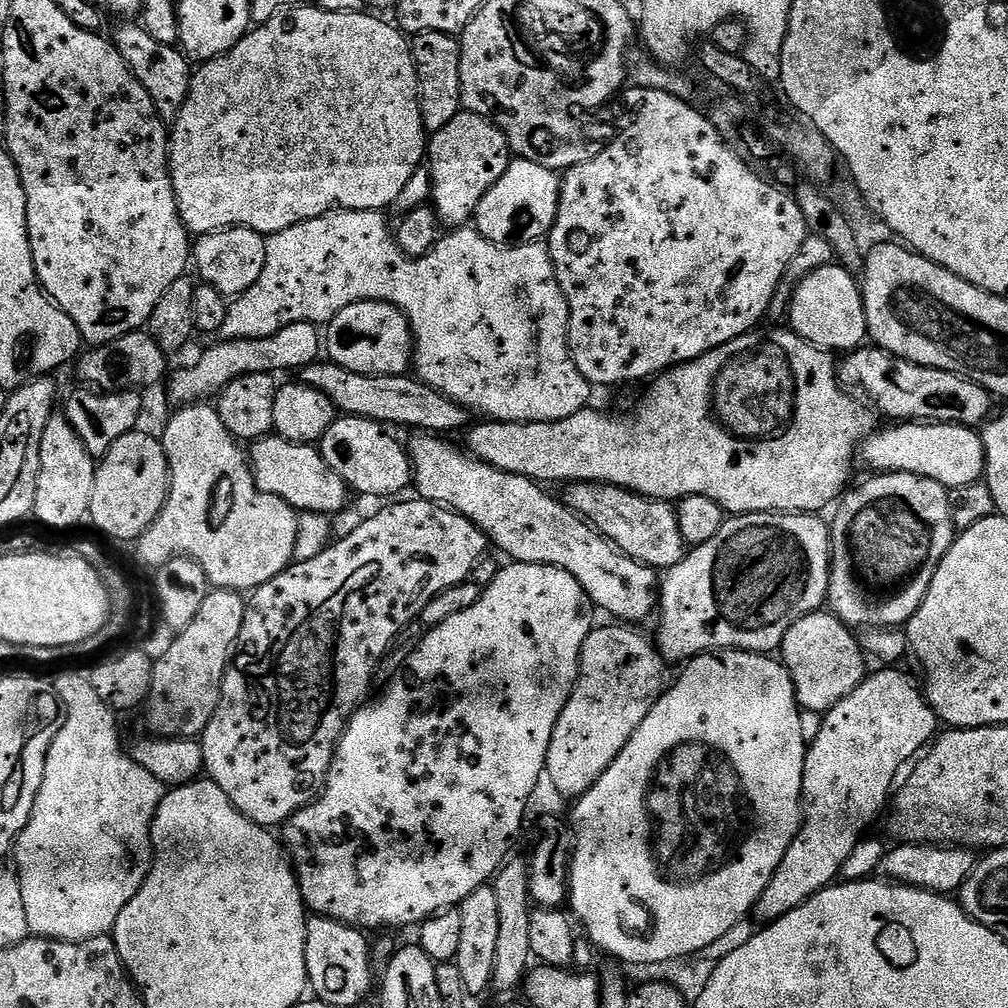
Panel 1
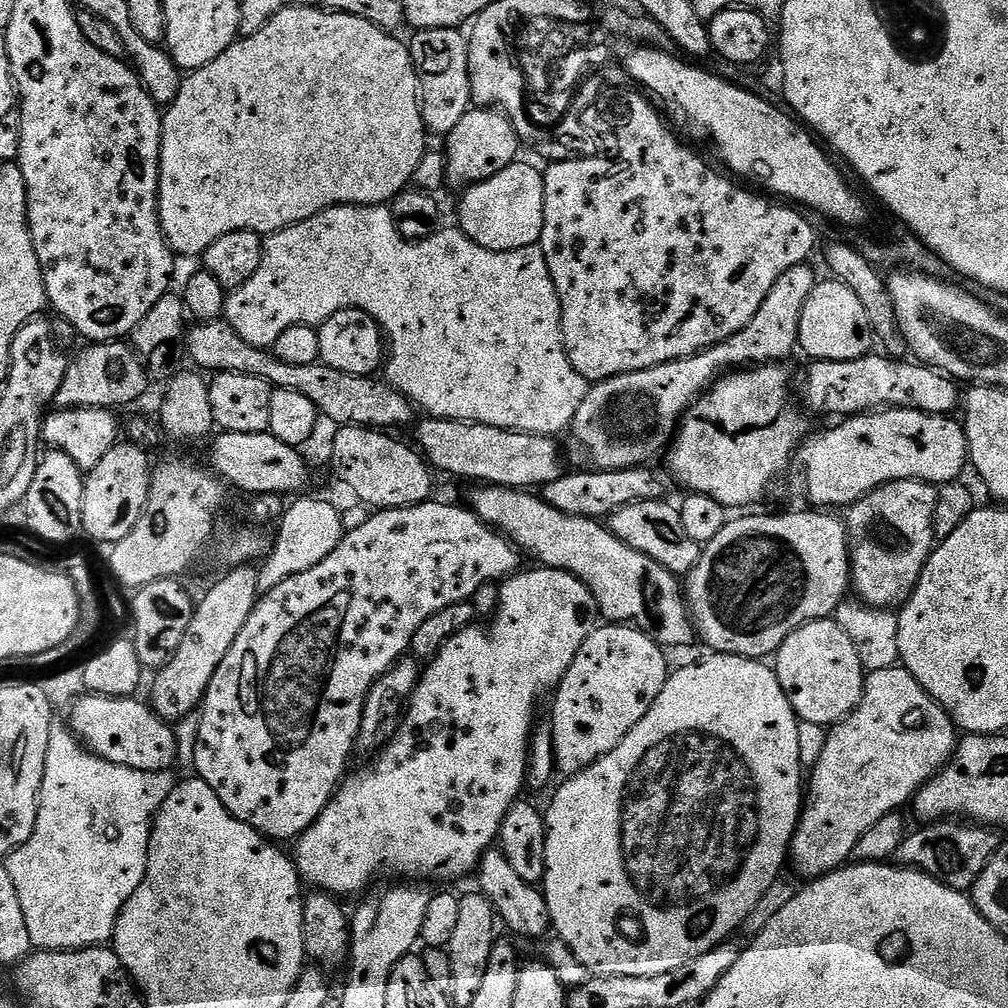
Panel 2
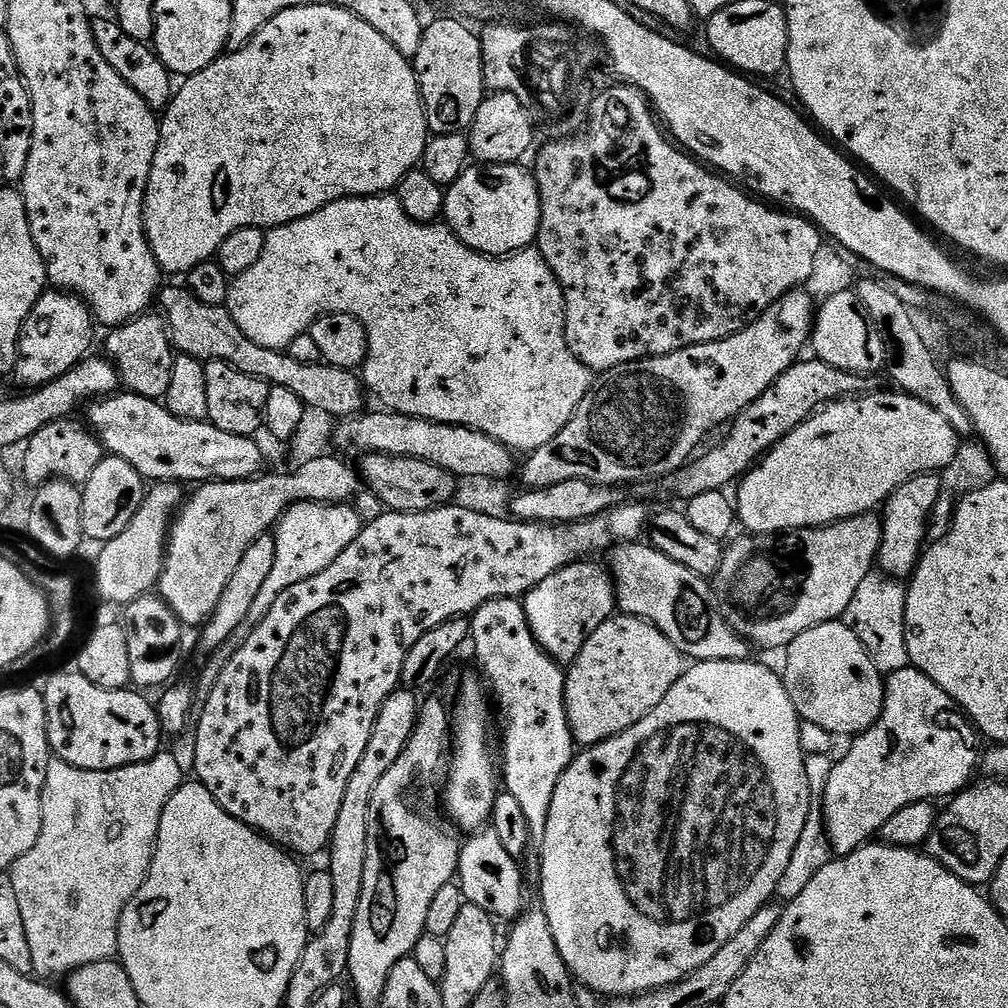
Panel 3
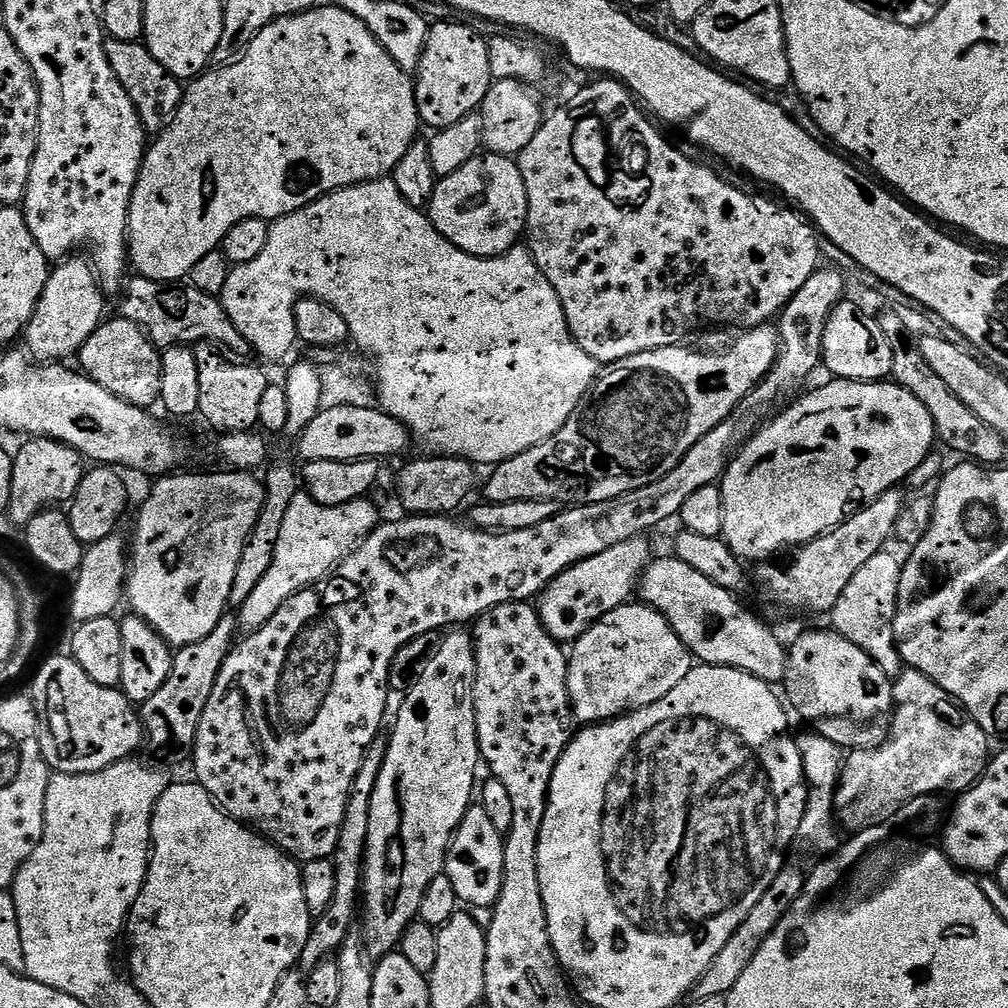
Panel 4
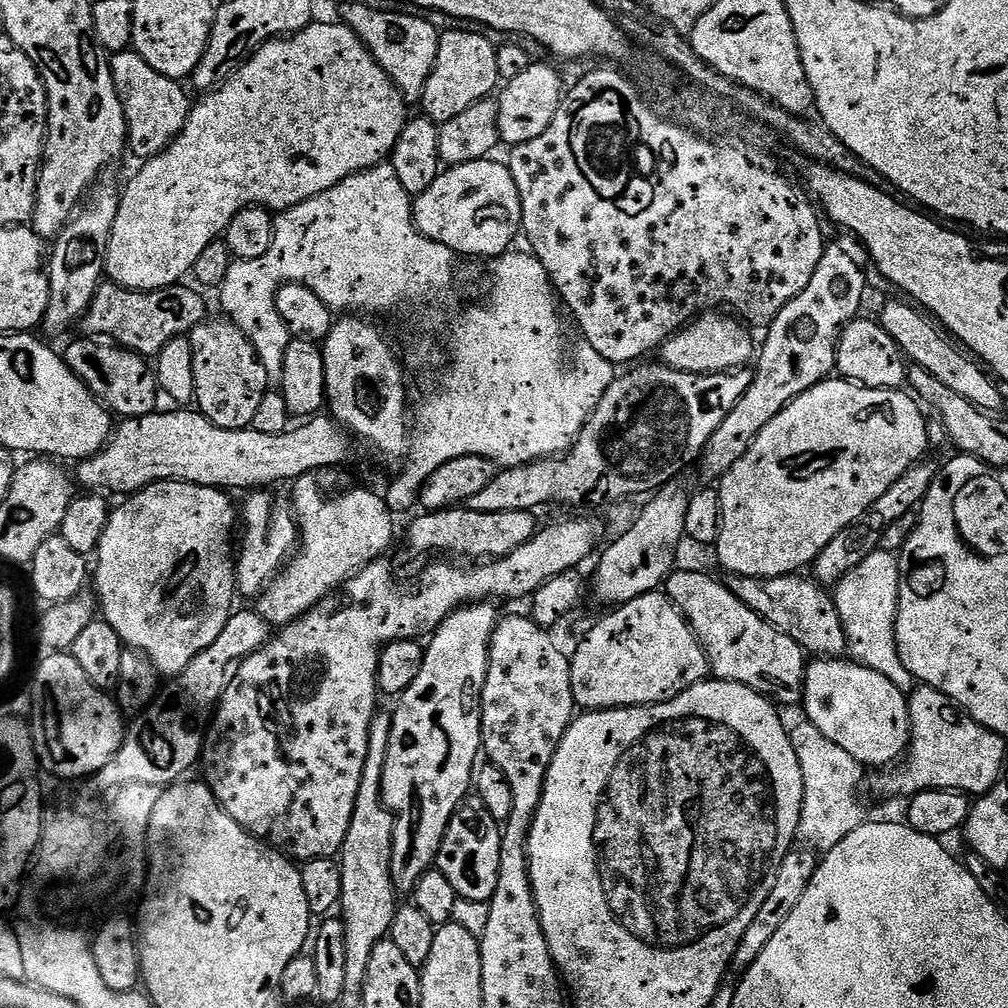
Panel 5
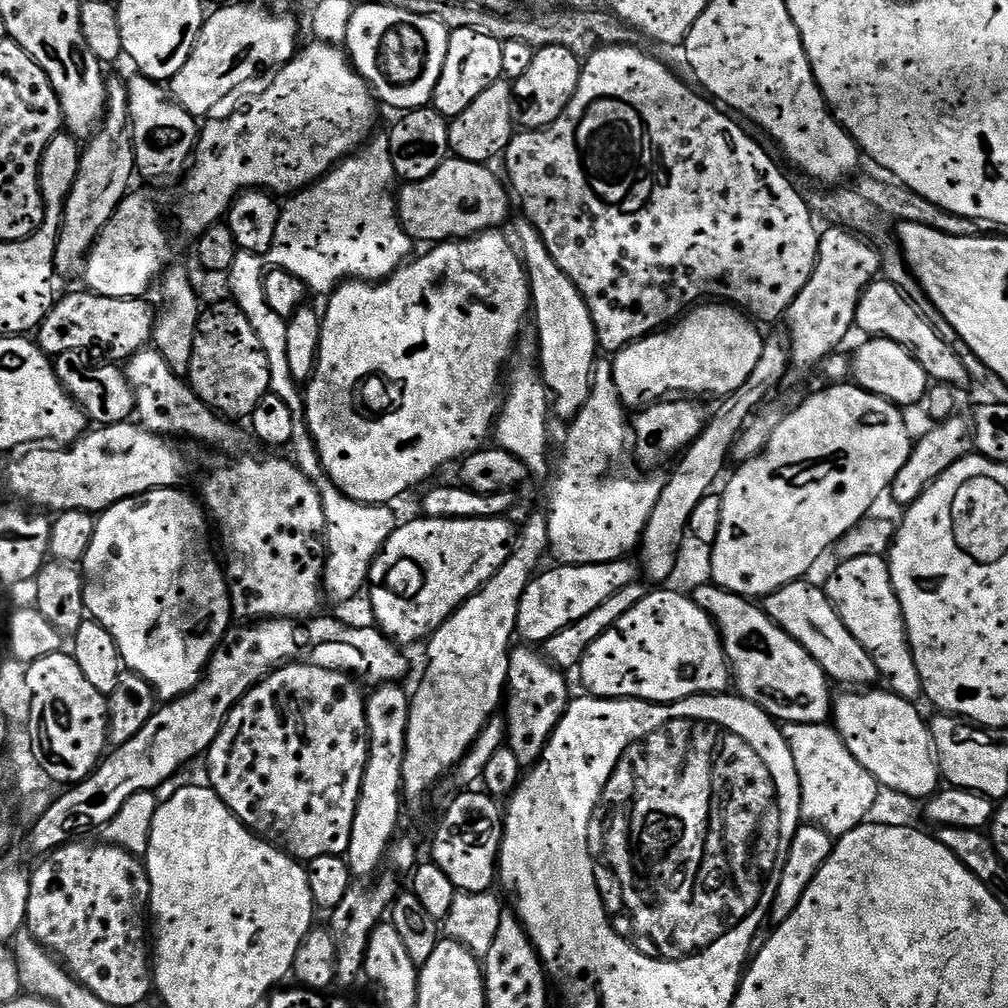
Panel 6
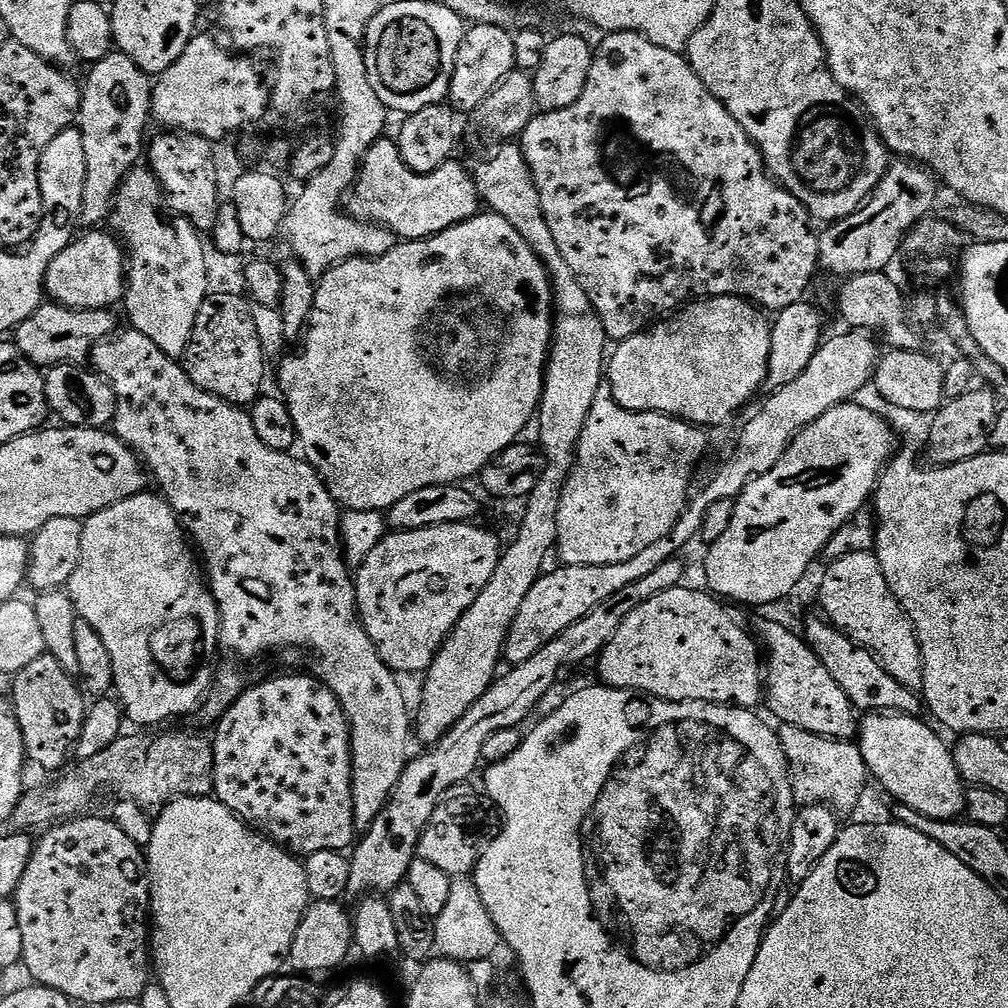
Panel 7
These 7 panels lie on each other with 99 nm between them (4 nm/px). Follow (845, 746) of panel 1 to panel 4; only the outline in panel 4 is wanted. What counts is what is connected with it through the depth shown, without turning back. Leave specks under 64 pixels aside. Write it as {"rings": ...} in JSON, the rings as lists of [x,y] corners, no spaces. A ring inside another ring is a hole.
{"rings":[[[911,670],[901,671],[895,677],[892,686],[892,703],[894,711],[892,722],[887,729],[888,741],[877,748],[861,747],[853,751],[844,761],[844,769],[840,772],[840,784],[836,787],[836,807],[838,820],[849,828],[849,833],[864,832],[867,828],[878,828],[895,821],[898,810],[906,806],[914,798],[944,794],[947,788],[957,788],[963,794],[984,775],[988,768],[990,738],[974,722],[971,716],[955,703],[951,696],[942,690],[926,674]]]}

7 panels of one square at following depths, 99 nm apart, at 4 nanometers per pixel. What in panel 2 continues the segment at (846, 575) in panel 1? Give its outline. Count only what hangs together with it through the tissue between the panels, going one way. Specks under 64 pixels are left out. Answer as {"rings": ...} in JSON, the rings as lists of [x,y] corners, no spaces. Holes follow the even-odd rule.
{"rings":[[[895,480],[869,492],[847,509],[852,558],[851,587],[863,603],[892,610],[907,604],[912,597],[938,540],[934,530],[937,491],[937,485],[927,484],[925,480]],[[887,507],[896,512],[888,512]],[[903,508],[924,508],[924,512],[900,512]]]}

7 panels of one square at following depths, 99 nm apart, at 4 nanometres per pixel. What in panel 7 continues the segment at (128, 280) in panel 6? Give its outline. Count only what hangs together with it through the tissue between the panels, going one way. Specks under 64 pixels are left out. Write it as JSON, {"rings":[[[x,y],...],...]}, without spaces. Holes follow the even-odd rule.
{"rings":[[[88,230],[84,237],[73,239],[70,246],[66,246],[66,250],[62,250],[62,254],[58,254],[58,258],[54,258],[54,262],[50,262],[48,267],[48,273],[44,279],[44,287],[46,289],[47,295],[51,297],[53,301],[57,304],[63,304],[65,308],[81,308],[82,310],[98,310],[99,308],[111,309],[112,304],[119,305],[124,298],[124,290],[126,287],[126,252],[122,247],[121,241],[117,239],[115,235],[107,236],[106,233],[100,232],[104,230]]]}

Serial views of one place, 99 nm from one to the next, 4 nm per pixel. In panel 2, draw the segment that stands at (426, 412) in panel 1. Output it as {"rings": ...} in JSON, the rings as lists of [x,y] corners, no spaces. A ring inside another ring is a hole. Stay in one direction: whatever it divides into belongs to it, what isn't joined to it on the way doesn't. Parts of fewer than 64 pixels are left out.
{"rings":[[[223,319],[193,323],[186,332],[186,352],[191,363],[193,360],[197,364],[197,369],[209,368],[209,373],[212,374],[250,374],[250,378],[262,378],[267,384],[272,385],[273,389],[285,388],[298,394],[306,394],[306,398],[310,398],[310,402],[314,402],[314,406],[320,411],[321,417],[325,421],[333,420],[336,426],[392,430],[395,424],[413,423],[412,401],[406,399],[400,391],[383,379],[342,374],[342,370],[334,370],[322,362],[290,366],[271,351],[250,346],[250,342],[242,339]]]}

